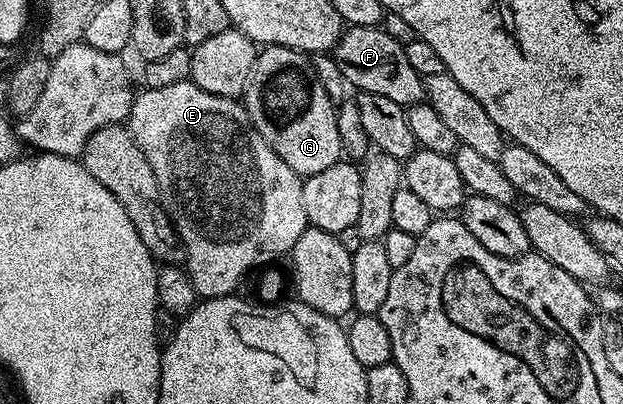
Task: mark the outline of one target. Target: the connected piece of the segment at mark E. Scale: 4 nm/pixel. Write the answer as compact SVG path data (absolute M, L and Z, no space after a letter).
M190 80L174 83L172 87L142 88L134 96L133 106L127 118L127 128L133 134L135 143L139 143L143 155L147 155L147 163L151 163L151 171L155 171L155 179L161 192L161 203L165 206L167 215L173 221L175 231L181 240L181 247L185 251L183 265L195 287L198 298L230 296L236 290L233 288L236 285L238 288L248 277L249 270L262 259L277 259L273 257L279 256L280 253L292 254L299 235L303 235L303 231L310 228L307 211L303 211L303 187L301 186L303 178L295 171L291 171L291 167L287 167L287 163L283 163L283 159L279 159L279 155L275 155L275 151L271 151L271 147L267 147L263 135L259 135L259 131L255 131L244 104L238 103L234 98L211 95Z

